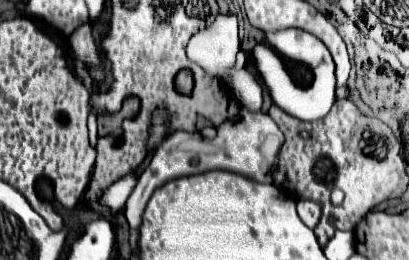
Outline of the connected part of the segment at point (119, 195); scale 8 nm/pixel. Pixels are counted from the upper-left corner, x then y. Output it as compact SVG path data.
M128 174L126 178L114 182L104 194L102 194L102 202L112 210L112 212L118 212L124 204L126 204L126 198L130 196L130 192L134 190L136 186L136 176L134 174Z

